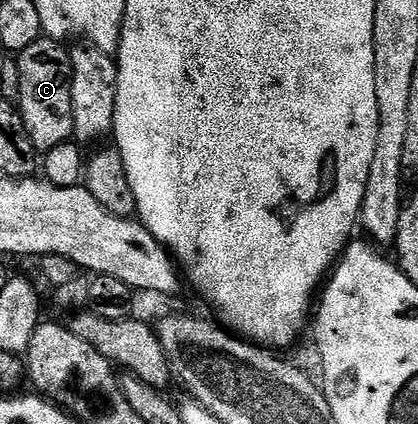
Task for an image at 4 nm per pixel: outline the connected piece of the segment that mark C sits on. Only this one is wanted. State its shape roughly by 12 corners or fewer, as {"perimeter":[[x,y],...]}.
{"perimeter":[[44,35],[17,54],[17,108],[40,154],[68,144],[68,50]]}

